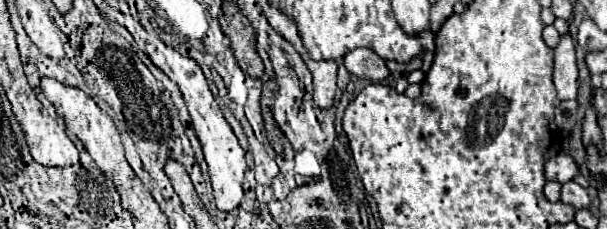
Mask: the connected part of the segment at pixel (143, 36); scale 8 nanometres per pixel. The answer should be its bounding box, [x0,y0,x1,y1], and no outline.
[129,19,246,210]

